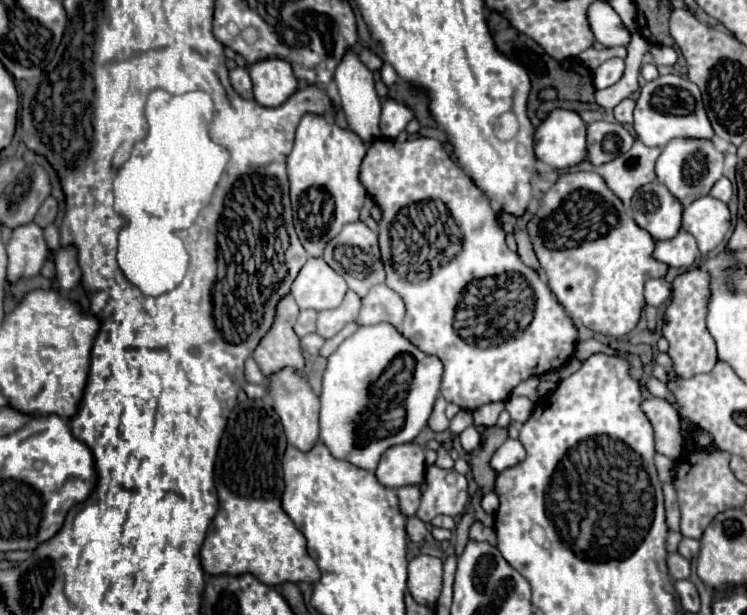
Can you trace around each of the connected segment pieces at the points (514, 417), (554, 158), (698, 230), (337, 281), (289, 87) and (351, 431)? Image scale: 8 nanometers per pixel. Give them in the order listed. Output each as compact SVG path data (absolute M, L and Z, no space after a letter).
M511 395L511 397L505 401L505 409L509 411L511 421L513 421L515 425L523 425L523 423L531 417L533 407L535 407L535 403L531 403L527 397L515 397L515 395Z
M551 111L537 127L535 155L553 169L575 167L587 157L587 125L575 111Z
M709 195L695 199L683 211L681 227L695 237L701 255L707 255L725 239L729 225L731 215L727 205Z
M309 259L299 271L291 295L301 309L335 309L347 293L345 279L335 273L323 259Z
M285 59L259 61L249 69L249 73L255 101L263 107L279 107L297 91L299 85Z
M391 323L359 327L327 357L327 367L323 373L323 391L319 397L319 435L323 443L335 459L343 459L355 467L375 471L381 455L389 447L411 443L427 425L427 419L439 395L441 375L443 363L437 357L419 351L395 327L391 327Z

